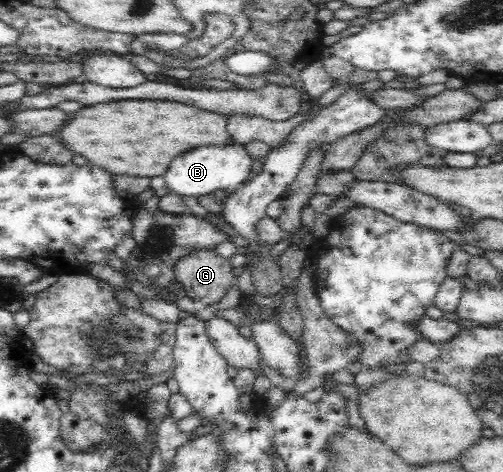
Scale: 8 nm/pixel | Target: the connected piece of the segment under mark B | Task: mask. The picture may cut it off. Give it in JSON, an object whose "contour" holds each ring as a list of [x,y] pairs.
{"contour":[[[236,141],[231,145],[198,146],[192,150],[178,154],[163,173],[169,191],[180,195],[211,194],[214,190],[235,190],[248,178],[251,157],[245,146]]]}

